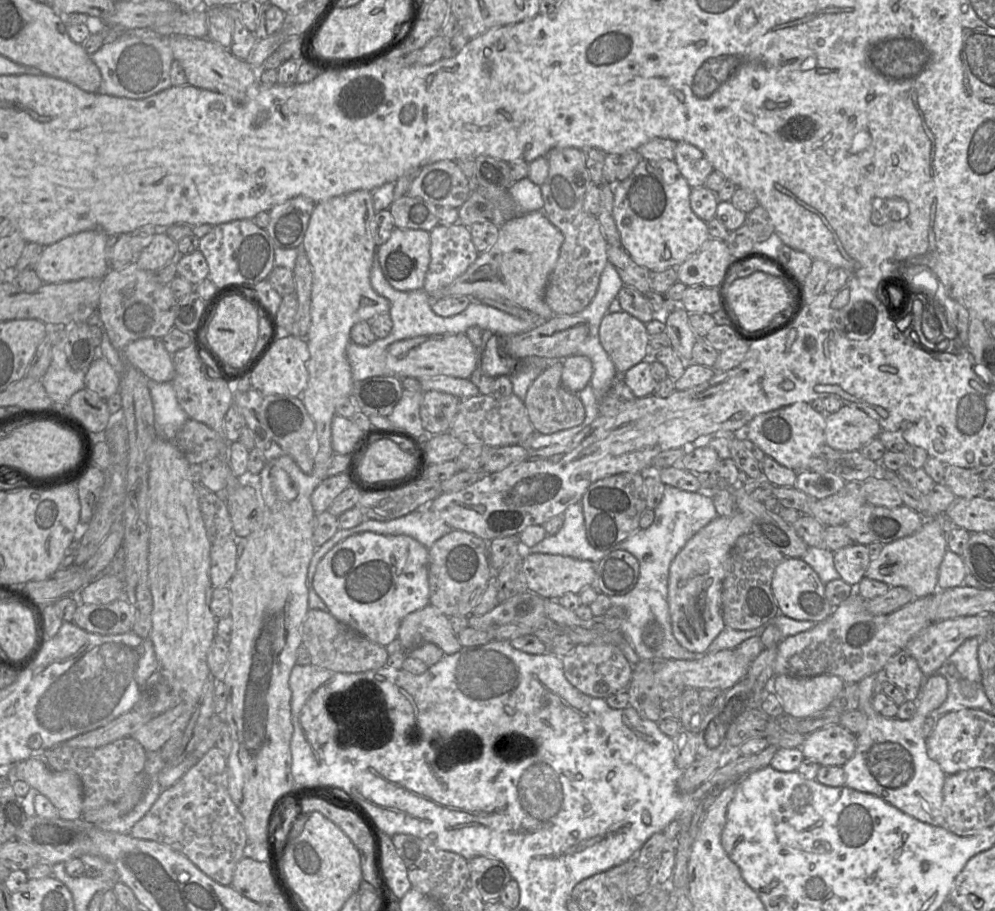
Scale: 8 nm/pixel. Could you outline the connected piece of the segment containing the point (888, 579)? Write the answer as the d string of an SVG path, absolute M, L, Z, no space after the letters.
M945 513L943 516L935 516L932 519L926 519L924 524L922 525L922 527L919 530L917 530L915 533L913 533L909 536L900 538L898 540L895 540L893 542L884 544L884 547L881 550L878 557L870 561L869 566L866 570L865 576L870 579L873 579L873 580L884 582L884 583L888 584L890 587L898 587L898 586L905 587L912 592L912 594L915 596L915 598L922 598L922 597L934 594L936 592L936 590L938 589L939 568L940 568L940 565L944 558L944 555L945 555L946 551L948 550L947 539L946 539L946 530L948 527L957 527L957 526L953 526L949 522L949 520L945 516Z

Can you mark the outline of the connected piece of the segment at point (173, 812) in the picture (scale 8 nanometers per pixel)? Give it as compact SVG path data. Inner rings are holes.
M216 746L206 752L173 786L162 789L150 810L130 830L132 837L165 844L185 855L203 873L217 883L231 885L238 862L244 857L248 838L244 818L229 794L227 757Z

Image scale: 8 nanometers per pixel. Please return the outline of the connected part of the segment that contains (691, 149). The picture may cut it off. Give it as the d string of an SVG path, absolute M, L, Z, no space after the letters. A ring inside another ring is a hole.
M677 142L673 160L691 188L703 186L708 175L714 171L704 153L687 142Z

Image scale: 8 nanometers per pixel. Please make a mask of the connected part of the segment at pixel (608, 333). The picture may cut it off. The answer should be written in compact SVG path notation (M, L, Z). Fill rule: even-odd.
M625 311L607 313L600 324L599 337L616 367L617 379L650 357L646 324Z

